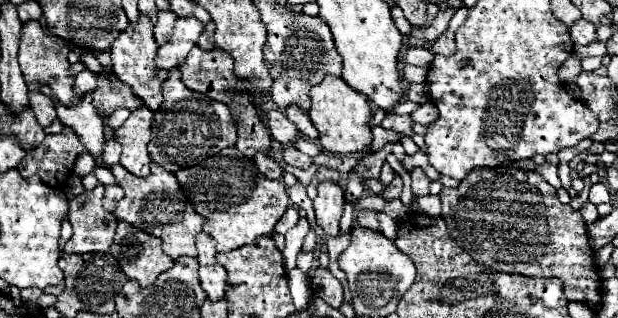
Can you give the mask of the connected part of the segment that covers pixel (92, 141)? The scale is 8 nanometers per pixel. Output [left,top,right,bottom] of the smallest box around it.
[55,91,103,165]

